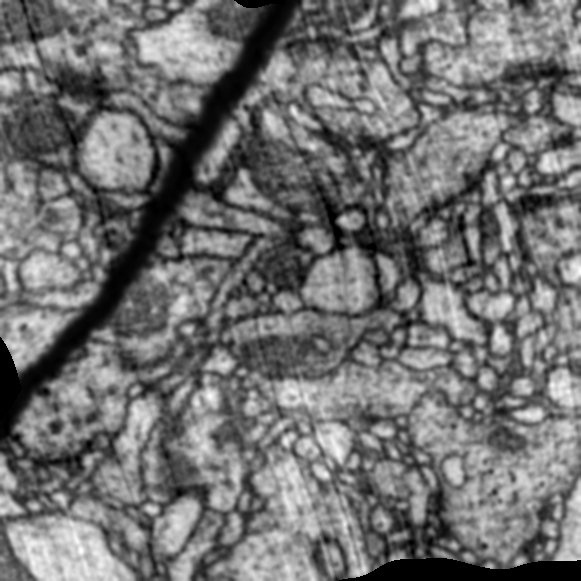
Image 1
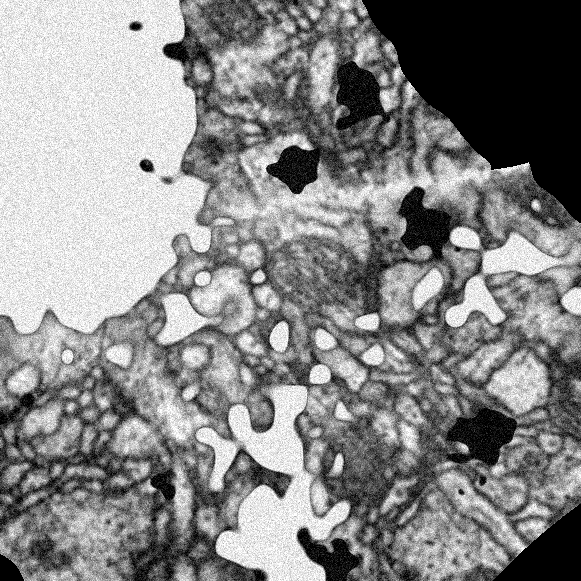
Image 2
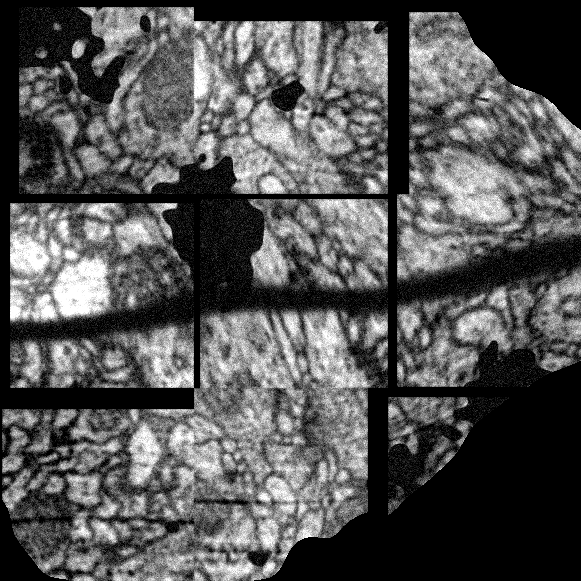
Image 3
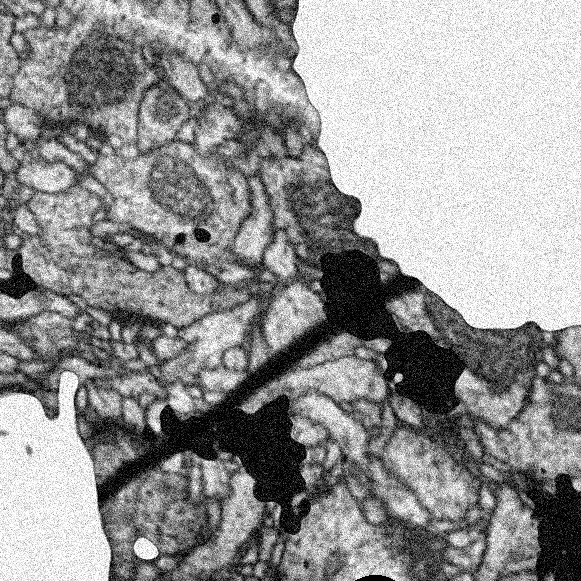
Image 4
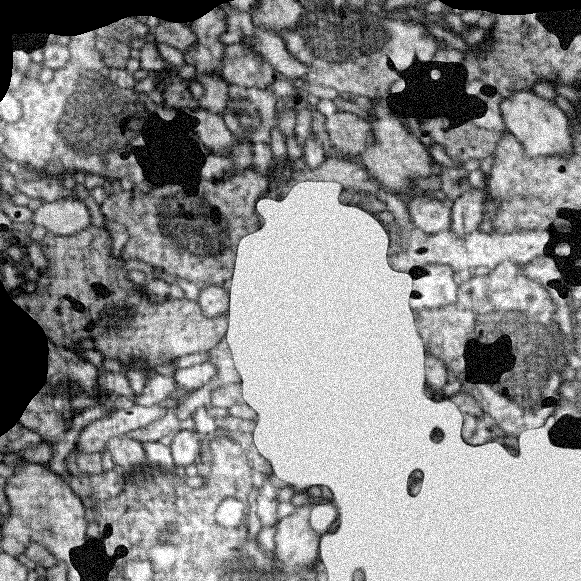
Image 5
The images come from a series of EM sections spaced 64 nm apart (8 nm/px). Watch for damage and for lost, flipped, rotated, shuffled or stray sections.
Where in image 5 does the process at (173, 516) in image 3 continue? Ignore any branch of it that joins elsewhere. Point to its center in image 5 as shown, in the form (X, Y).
(119, 77)

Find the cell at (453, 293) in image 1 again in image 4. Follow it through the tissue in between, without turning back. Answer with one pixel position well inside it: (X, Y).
(205, 343)

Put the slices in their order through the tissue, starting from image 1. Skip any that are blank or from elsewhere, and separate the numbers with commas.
1, 2, 3, 4, 5

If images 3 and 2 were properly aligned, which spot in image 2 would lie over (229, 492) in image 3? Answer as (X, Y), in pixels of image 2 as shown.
(200, 34)

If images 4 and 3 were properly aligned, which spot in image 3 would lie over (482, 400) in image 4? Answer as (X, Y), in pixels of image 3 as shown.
(201, 60)

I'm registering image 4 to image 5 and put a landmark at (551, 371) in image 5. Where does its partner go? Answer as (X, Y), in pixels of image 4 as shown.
(528, 368)

